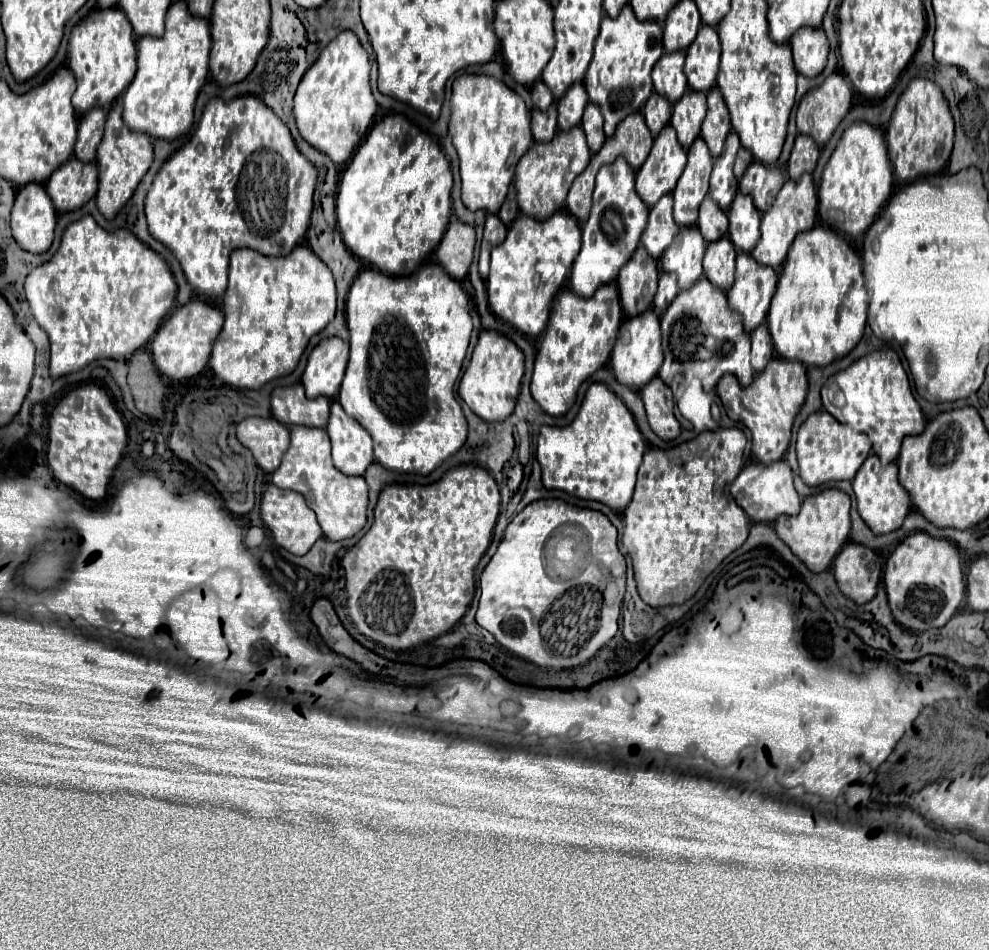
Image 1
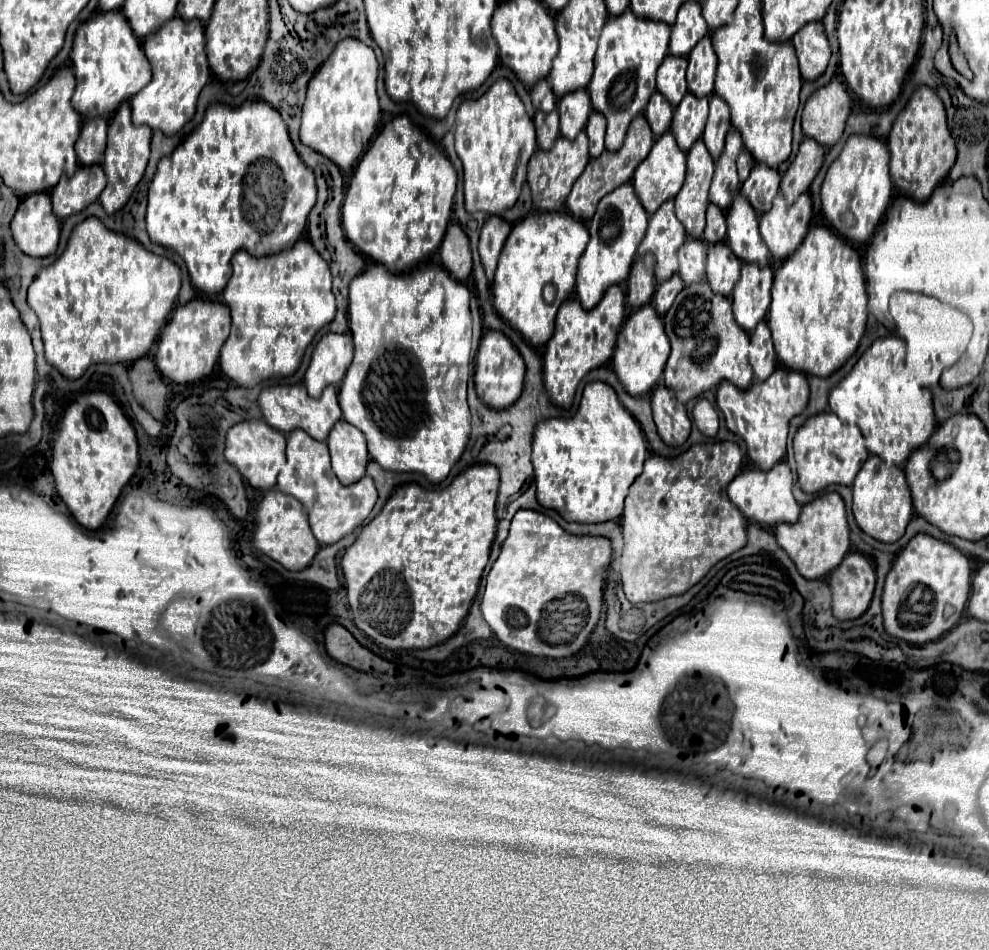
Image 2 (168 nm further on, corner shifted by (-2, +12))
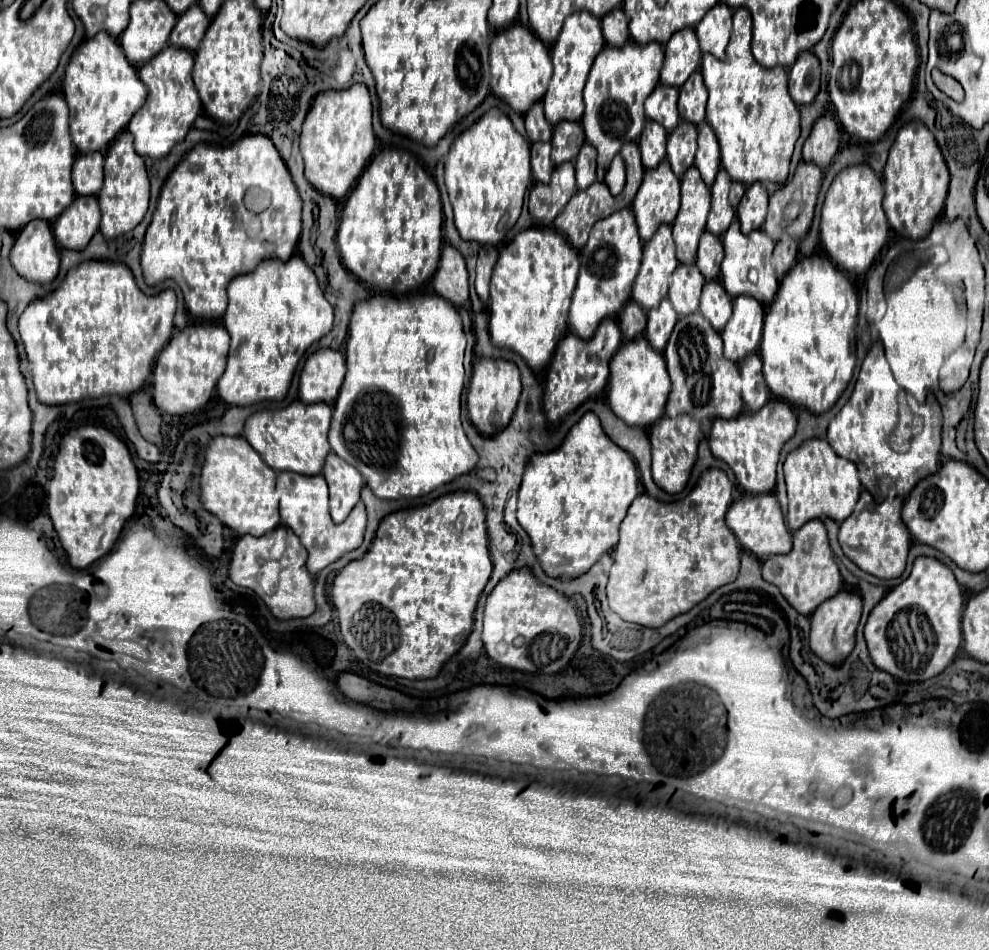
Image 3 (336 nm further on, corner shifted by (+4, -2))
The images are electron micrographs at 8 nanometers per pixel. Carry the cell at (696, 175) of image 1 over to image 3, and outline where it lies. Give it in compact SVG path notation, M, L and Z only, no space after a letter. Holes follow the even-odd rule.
M689 167L681 177L681 209L673 221L673 239L677 247L677 259L681 263L693 263L697 255L697 243L705 231L705 219L709 213L709 187L701 179L697 167Z

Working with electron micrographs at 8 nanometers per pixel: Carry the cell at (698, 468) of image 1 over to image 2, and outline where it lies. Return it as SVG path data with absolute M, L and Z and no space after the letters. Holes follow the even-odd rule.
M697 443L673 461L651 455L645 461L641 477L631 485L621 515L623 551L621 551L621 585L633 605L661 601L683 595L699 583L709 569L747 543L747 519L727 501L727 485L741 469L743 453L731 443Z

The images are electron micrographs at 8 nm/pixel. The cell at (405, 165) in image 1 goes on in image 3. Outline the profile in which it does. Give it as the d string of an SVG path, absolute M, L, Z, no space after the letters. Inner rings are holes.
M383 149L379 155L373 157L373 161L369 163L369 167L363 171L363 175L359 177L355 189L351 191L351 195L349 195L349 199L345 203L343 217L339 221L339 231L337 231L337 247L339 247L339 253L341 253L343 265L349 267L349 271L355 273L361 281L365 281L365 283L369 283L373 287L379 287L379 289L383 289L387 293L405 293L405 291L415 289L423 281L427 281L437 271L439 255L441 255L441 245L443 245L441 229L443 229L443 207L441 207L441 197L439 197L439 189L437 189L435 179L421 167L419 161L417 161L417 167L415 167L413 165L413 157L409 157L407 151L401 151L401 149Z

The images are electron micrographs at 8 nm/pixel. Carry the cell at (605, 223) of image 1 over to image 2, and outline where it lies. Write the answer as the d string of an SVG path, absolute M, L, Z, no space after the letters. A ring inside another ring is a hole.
M631 183L621 185L619 189L603 197L603 201L599 203L599 209L595 211L595 217L589 221L591 239L579 261L577 297L583 309L595 307L601 301L603 291L609 289L611 285L621 285L623 281L627 281L631 273L631 265L635 261L637 247L645 235L647 221L649 221L649 215L641 207L641 201Z

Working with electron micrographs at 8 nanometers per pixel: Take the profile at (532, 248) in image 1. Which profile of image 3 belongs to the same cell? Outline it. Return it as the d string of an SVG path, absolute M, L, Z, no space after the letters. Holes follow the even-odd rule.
M529 227L523 229L501 253L499 261L493 269L491 277L491 319L489 319L489 333L491 341L495 347L501 349L513 349L523 357L523 361L533 369L539 371L543 369L553 351L555 345L559 343L561 335L567 331L567 313L571 305L571 297L577 285L577 275L579 275L579 257L575 247L569 247L569 241L557 233L551 227Z

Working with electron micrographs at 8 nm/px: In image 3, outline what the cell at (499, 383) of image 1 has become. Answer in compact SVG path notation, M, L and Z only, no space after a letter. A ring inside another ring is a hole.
M479 359L473 363L473 377L467 393L467 409L469 419L483 435L495 435L499 433L513 417L517 399L521 393L521 379L519 369L515 363L503 361L503 359Z

